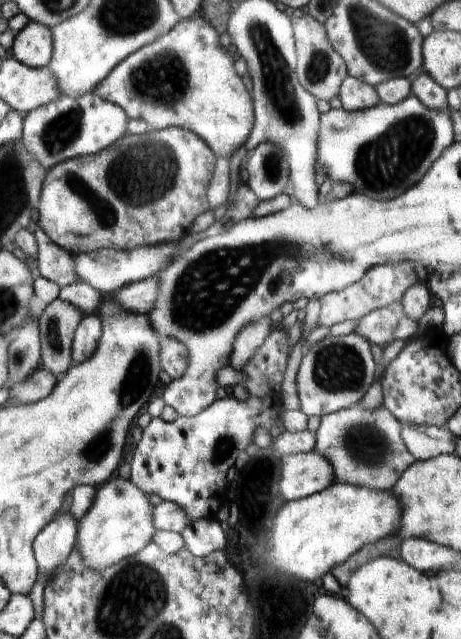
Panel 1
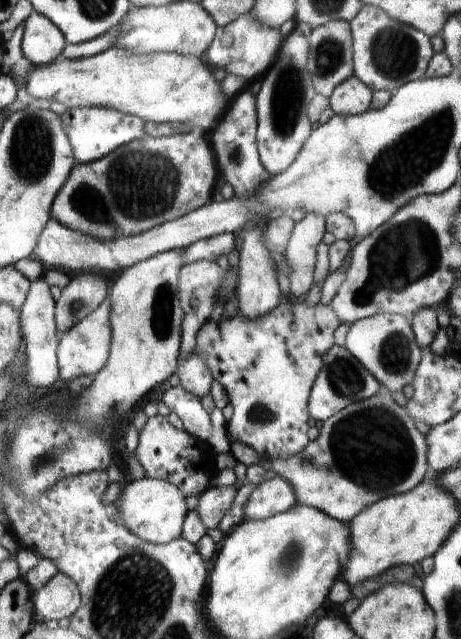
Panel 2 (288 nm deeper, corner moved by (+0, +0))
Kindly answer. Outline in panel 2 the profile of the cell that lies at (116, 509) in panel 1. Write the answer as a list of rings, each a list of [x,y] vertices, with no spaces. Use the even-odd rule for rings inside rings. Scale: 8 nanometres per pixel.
[[[143,478],[135,482],[127,480],[125,494],[121,496],[121,500],[117,500],[117,504],[125,514],[129,528],[147,542],[171,544],[173,540],[179,540],[185,532],[185,524],[189,516],[187,494],[169,480],[155,480],[155,478]]]

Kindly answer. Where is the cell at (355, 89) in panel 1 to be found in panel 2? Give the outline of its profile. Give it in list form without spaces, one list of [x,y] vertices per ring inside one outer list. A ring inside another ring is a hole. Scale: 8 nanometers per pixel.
[[[355,76],[339,84],[329,96],[329,108],[337,114],[345,116],[363,116],[373,102],[373,90],[359,82]]]

